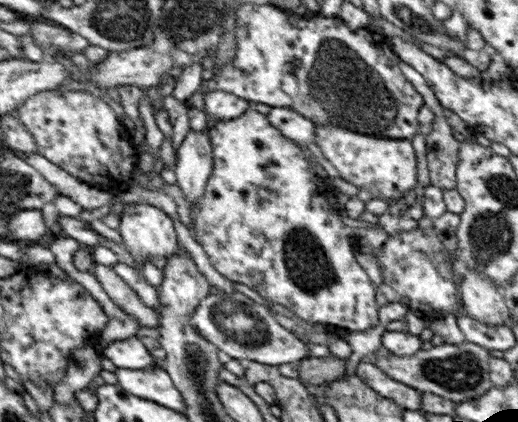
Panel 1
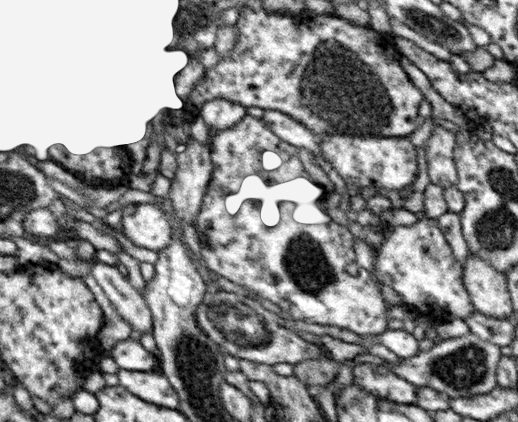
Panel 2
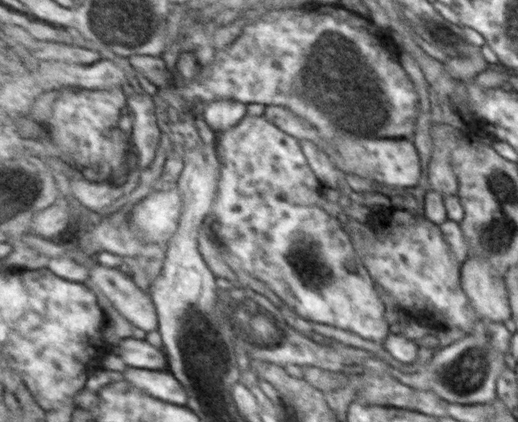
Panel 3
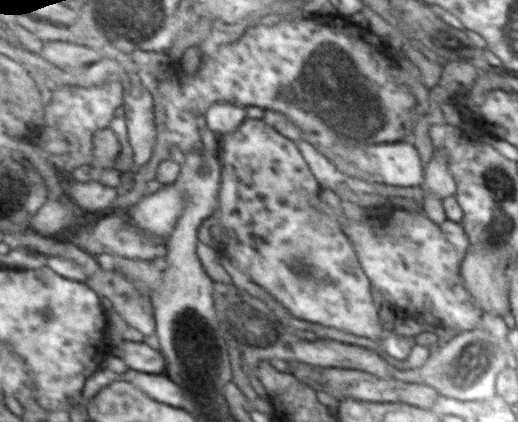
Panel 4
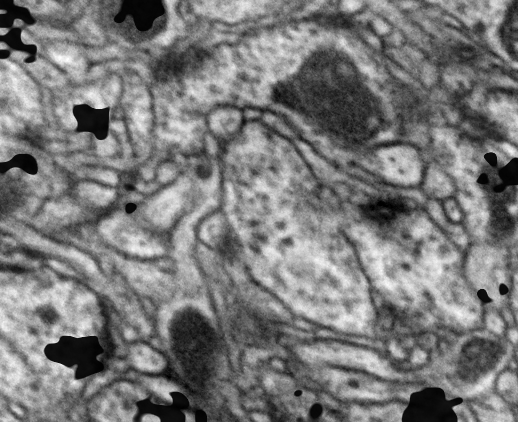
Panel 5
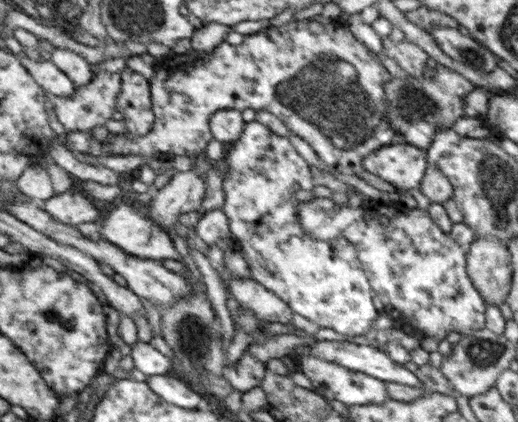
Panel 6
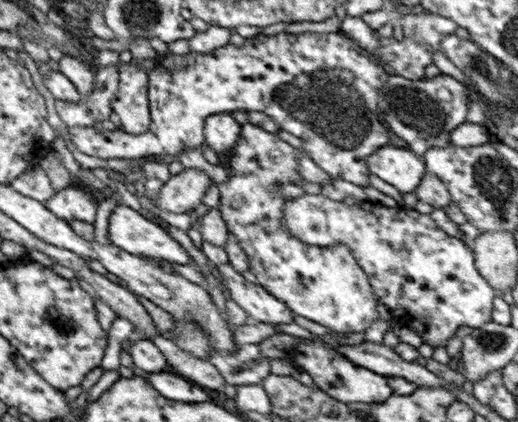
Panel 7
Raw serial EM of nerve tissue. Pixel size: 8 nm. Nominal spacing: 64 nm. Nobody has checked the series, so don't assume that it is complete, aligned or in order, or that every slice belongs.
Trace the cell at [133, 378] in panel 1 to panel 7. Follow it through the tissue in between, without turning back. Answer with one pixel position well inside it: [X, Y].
[170, 384]

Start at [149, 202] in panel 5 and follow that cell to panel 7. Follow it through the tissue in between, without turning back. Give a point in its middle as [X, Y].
[183, 193]

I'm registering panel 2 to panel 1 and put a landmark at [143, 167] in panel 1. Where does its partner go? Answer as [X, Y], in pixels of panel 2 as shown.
[142, 170]

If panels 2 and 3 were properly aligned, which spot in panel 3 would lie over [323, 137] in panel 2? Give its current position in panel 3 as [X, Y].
[328, 131]

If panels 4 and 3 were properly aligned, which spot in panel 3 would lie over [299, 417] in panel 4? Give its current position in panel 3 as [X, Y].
[309, 421]

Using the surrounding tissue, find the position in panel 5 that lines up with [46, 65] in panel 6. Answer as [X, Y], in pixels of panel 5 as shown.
[46, 65]

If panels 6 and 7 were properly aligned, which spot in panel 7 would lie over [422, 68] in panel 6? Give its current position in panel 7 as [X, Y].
[422, 72]

